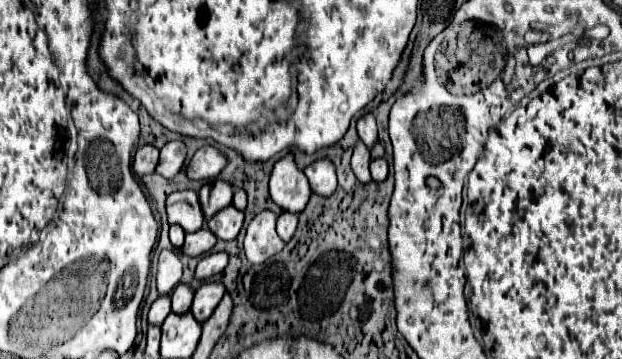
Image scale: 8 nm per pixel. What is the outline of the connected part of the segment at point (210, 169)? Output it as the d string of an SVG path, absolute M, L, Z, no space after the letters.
M206 145L194 153L186 167L186 177L194 181L214 181L220 175L220 169L224 169L226 157L214 149L212 145Z

